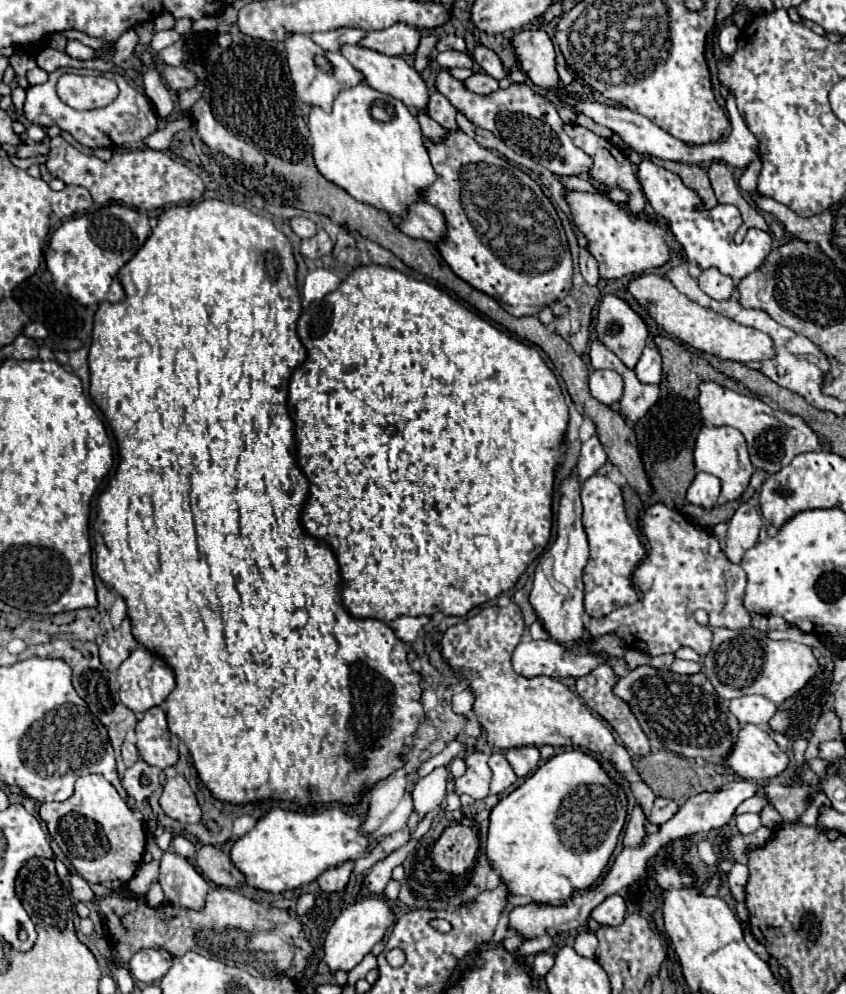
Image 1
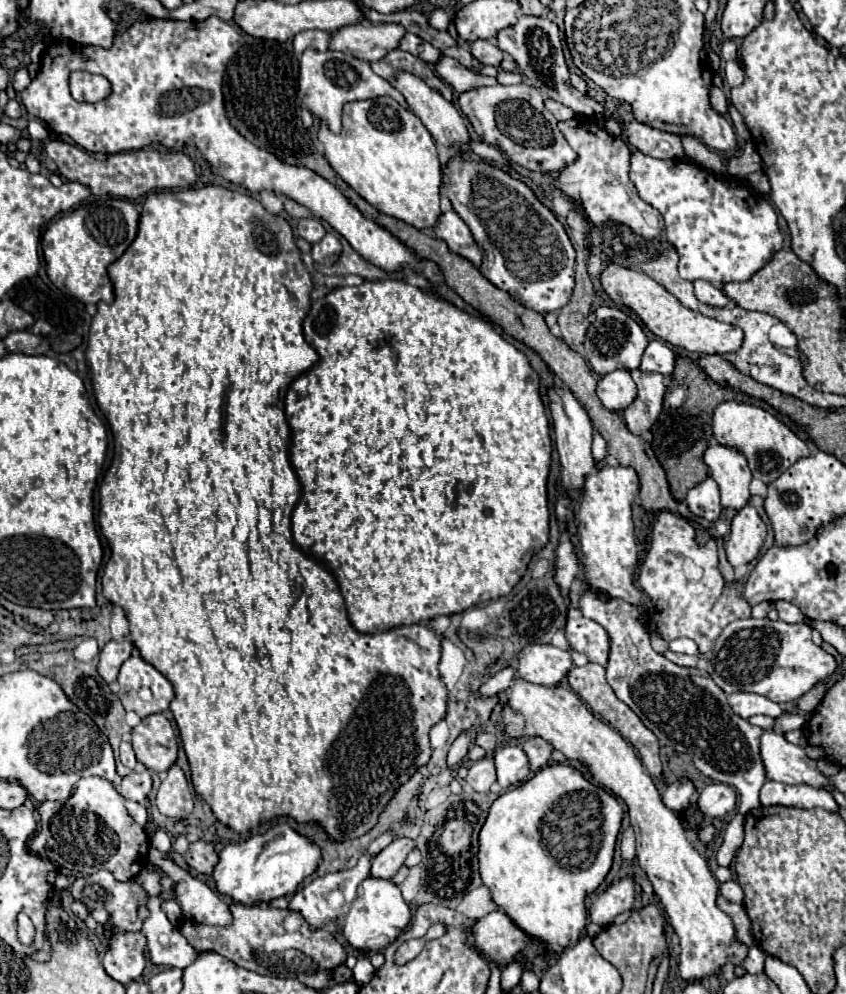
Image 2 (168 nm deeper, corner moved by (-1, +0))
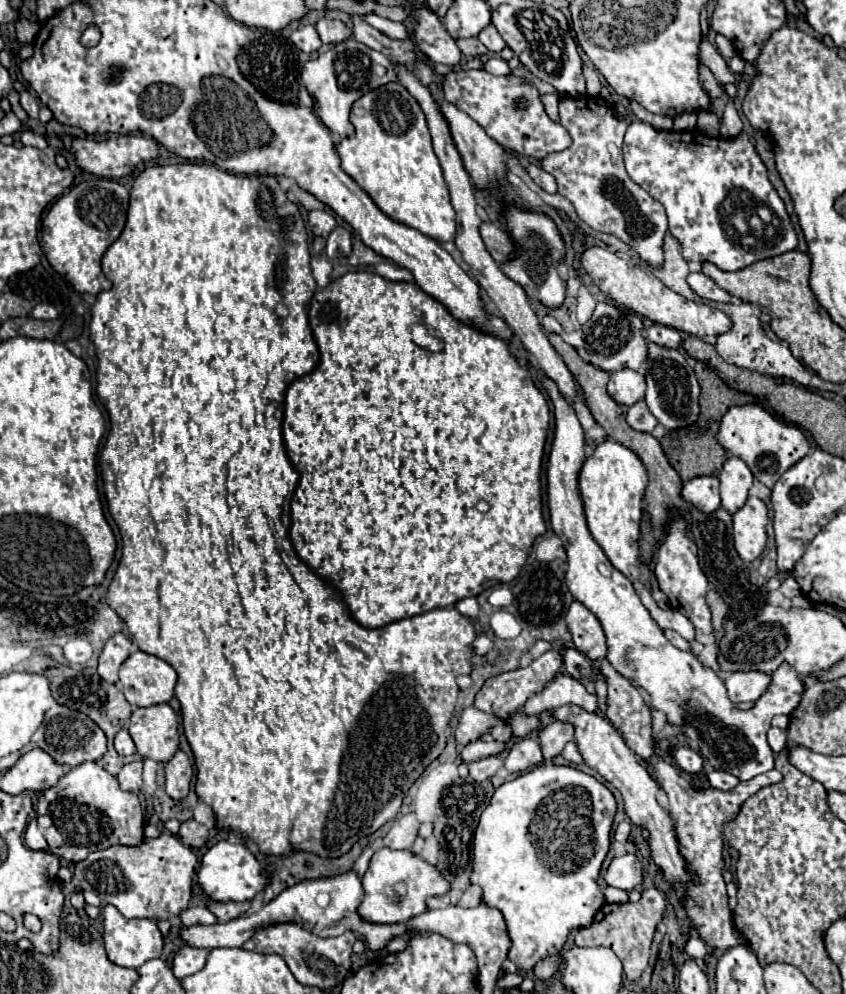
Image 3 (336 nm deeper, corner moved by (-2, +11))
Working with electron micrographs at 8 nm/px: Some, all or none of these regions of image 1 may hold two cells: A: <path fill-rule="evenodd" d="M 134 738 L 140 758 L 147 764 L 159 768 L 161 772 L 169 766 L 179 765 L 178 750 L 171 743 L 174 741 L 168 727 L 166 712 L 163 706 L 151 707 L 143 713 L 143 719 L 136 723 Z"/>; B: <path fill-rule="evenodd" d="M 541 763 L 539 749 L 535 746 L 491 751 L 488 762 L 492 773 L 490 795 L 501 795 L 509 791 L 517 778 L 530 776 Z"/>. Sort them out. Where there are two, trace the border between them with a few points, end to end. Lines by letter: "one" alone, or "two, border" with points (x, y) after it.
A: one
B: two, border (504, 751), (506, 761), (518, 777)

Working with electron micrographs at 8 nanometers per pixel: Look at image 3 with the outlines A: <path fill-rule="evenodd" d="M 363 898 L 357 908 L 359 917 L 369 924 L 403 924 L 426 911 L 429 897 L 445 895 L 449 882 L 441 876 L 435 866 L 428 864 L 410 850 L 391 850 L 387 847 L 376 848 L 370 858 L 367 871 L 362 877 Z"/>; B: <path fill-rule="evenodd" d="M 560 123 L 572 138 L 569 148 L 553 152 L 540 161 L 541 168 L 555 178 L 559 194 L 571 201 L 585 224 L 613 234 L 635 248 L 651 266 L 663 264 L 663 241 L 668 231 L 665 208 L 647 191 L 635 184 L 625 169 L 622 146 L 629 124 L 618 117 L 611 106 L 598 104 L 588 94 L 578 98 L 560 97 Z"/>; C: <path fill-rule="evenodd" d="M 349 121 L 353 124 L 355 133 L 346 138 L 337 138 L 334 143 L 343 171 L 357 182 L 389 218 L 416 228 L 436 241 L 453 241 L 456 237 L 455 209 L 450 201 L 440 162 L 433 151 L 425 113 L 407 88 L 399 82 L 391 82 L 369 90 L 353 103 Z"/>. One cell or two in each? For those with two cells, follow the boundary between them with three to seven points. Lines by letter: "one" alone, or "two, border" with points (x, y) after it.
A: one
B: one
C: one

